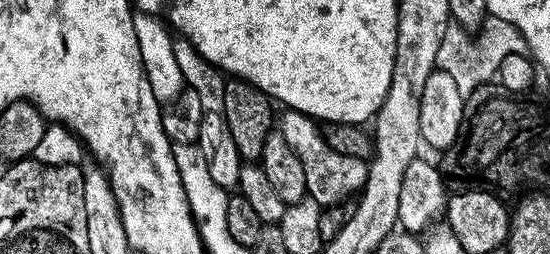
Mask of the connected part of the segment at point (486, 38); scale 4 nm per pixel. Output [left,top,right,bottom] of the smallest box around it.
[437,16,529,99]

